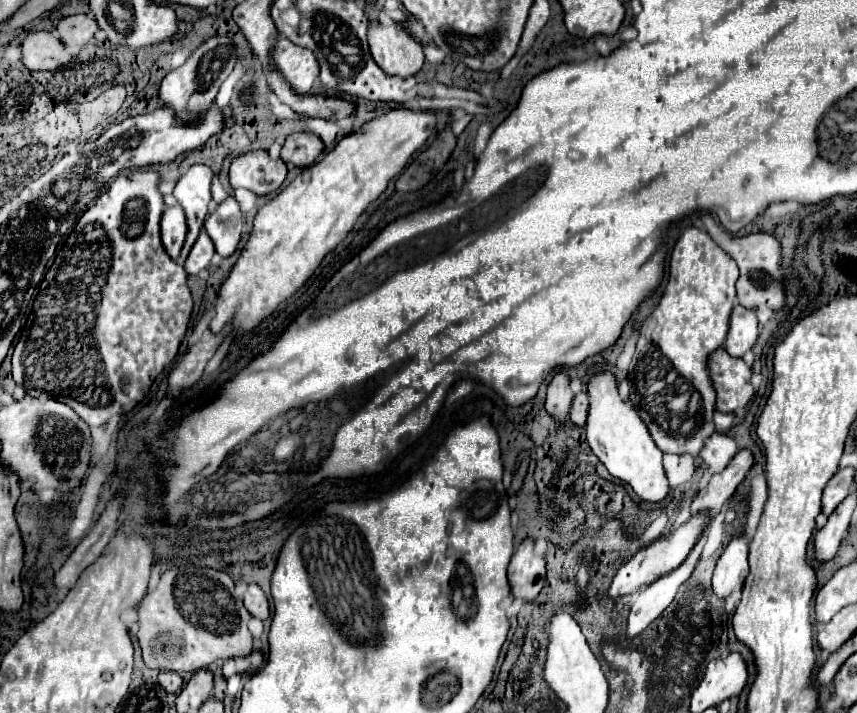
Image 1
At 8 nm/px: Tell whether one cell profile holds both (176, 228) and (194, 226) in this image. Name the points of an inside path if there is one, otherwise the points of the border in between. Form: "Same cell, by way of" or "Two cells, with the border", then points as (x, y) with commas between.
Two cells, with the border (176, 261), (177, 258), (180, 256), (181, 250), (183, 249), (183, 244), (187, 233), (187, 221), (184, 215), (184, 210), (179, 205)

